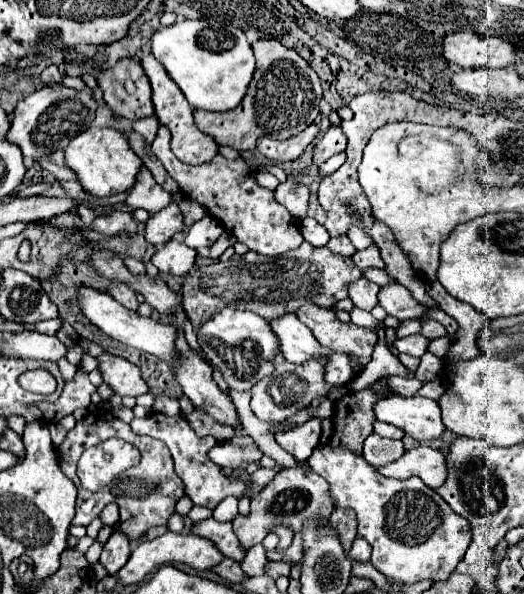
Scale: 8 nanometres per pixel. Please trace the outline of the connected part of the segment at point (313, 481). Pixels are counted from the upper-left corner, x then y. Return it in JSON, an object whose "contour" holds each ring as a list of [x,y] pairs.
{"contour":[[[283,468],[257,496],[253,496],[251,500],[251,514],[249,516],[237,516],[233,520],[233,532],[237,534],[239,542],[245,548],[251,548],[255,544],[259,544],[269,528],[273,524],[289,524],[295,530],[295,538],[293,544],[287,550],[271,550],[269,552],[269,560],[277,560],[277,562],[289,562],[289,564],[297,564],[301,560],[301,522],[305,520],[305,516],[313,516],[315,512],[327,516],[329,512],[333,512],[331,506],[331,498],[329,498],[329,484],[315,474],[313,470],[305,472],[303,468]]]}

